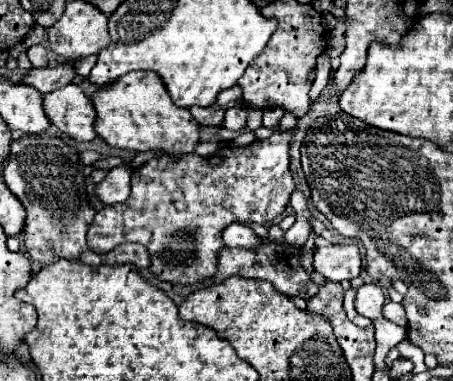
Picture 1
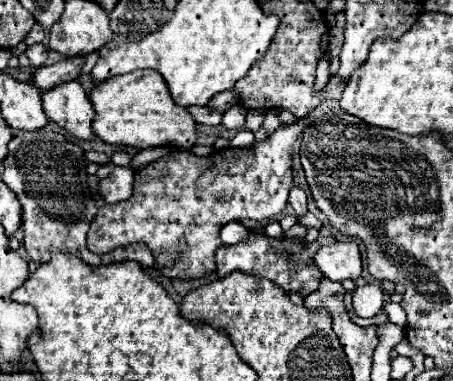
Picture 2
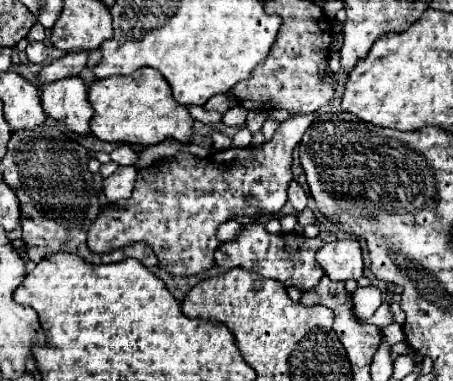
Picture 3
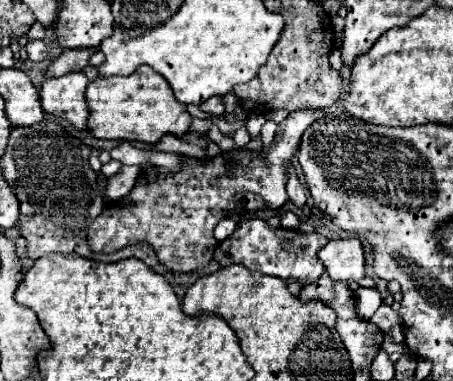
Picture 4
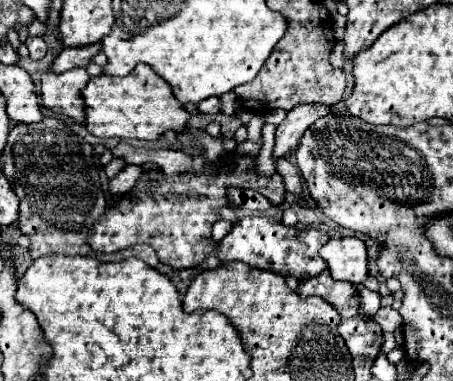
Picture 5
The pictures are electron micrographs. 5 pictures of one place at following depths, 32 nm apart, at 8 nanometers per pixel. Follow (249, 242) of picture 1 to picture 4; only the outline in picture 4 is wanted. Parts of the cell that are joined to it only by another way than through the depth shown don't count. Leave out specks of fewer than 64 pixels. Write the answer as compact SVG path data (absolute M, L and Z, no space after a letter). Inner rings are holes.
M226 218L226 220L222 220L218 226L216 226L216 230L214 230L214 236L216 236L216 240L226 240L226 238L230 238L232 234L234 234L234 230L238 228L238 224L234 222L234 220L230 220L230 218Z

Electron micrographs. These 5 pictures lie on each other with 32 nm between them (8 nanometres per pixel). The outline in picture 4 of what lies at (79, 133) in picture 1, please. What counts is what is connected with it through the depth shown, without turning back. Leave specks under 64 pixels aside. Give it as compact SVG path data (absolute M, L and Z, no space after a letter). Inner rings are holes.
M70 72L60 78L46 78L40 88L40 100L42 100L44 112L48 112L56 118L68 120L76 130L86 130L88 116L90 116L90 108L86 104L86 96L84 96L86 86L88 86L88 78L82 72Z

